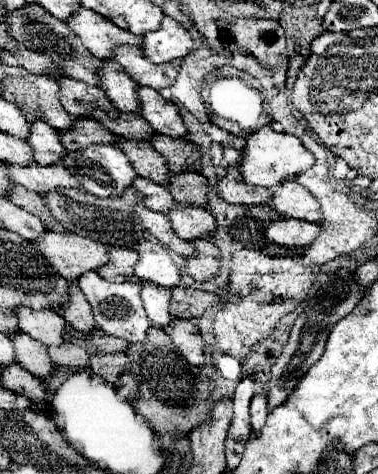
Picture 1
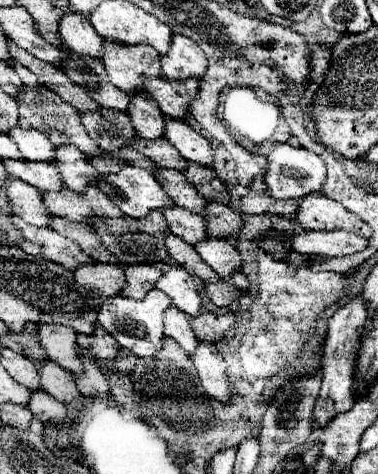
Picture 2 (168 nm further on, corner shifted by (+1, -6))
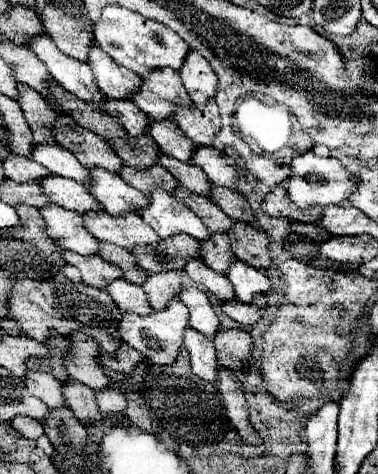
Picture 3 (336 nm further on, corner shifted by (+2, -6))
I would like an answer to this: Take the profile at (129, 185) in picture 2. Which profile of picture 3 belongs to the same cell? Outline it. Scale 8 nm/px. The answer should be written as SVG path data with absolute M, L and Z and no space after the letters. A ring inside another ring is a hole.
M155 190L149 196L151 210L143 214L143 220L161 236L169 238L173 234L189 234L195 240L209 240L209 228L181 202L177 202L165 190Z

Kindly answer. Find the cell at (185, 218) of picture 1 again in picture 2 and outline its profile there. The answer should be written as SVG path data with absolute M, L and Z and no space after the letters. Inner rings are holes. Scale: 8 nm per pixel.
M206 236L204 240L196 242L194 248L200 254L200 258L218 274L224 274L224 278L230 278L234 270L240 270L242 258L238 250L232 246L232 242L226 238Z

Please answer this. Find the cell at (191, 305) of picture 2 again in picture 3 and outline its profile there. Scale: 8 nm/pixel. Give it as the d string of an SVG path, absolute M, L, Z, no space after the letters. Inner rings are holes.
M183 288L179 292L179 300L189 308L191 312L191 328L201 332L207 338L213 338L221 330L219 314L211 306L207 294L199 288Z

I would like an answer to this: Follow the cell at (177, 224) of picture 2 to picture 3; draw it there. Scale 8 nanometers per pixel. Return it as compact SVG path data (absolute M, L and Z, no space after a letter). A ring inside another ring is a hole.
M211 234L211 242L199 242L199 246L203 250L203 262L211 270L227 276L229 266L237 260L235 254L231 252L227 234Z

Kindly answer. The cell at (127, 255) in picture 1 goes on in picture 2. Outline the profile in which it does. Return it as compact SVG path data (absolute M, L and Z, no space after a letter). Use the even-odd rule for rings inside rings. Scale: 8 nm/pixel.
M130 264L124 268L124 272L126 284L120 294L128 298L144 298L144 294L154 288L154 282L162 274L154 264Z

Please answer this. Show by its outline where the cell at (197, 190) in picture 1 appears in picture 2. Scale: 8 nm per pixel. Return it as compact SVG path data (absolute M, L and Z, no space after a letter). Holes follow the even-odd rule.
M206 202L206 210L204 210L204 222L206 222L206 230L208 236L220 236L220 238L228 238L228 236L236 236L238 230L242 228L242 220L238 212L232 212L226 204L220 202Z

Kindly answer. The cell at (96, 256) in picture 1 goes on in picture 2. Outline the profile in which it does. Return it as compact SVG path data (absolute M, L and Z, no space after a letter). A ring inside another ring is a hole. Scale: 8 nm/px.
M88 262L72 270L74 282L100 296L118 294L124 286L124 266L112 262Z

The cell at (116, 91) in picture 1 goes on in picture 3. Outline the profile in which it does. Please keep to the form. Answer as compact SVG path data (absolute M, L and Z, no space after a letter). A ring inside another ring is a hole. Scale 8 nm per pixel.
M153 122L149 128L151 138L159 144L163 154L177 158L181 162L191 162L195 154L195 142L183 134L183 130L175 122Z

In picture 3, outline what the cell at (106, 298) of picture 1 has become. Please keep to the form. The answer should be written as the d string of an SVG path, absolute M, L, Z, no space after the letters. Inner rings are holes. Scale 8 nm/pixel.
M179 298L171 300L165 310L151 314L151 318L139 318L135 314L125 314L123 322L119 322L121 338L129 346L139 350L147 360L151 360L153 364L159 364L159 366L167 366L177 360L179 350L183 348L183 334L187 328L189 328L189 310Z

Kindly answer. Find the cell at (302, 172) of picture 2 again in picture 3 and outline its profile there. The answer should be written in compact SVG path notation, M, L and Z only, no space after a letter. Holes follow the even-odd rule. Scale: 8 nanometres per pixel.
M307 152L303 156L293 158L291 162L291 178L287 180L285 188L291 194L291 200L299 208L313 208L313 206L341 206L349 196L357 190L359 178L351 174L337 158L321 158L313 152Z

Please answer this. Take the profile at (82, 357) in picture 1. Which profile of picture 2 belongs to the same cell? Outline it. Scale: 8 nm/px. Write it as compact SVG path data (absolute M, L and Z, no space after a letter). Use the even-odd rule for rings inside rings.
M84 362L84 372L80 376L74 374L74 382L80 390L80 394L96 398L96 396L108 396L108 382L102 370L96 366L96 362Z

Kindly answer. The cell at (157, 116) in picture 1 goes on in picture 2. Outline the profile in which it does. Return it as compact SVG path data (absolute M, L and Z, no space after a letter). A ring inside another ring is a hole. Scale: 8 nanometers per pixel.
M164 118L164 138L176 146L176 150L186 158L202 166L212 166L212 150L208 140L196 132L186 120Z

